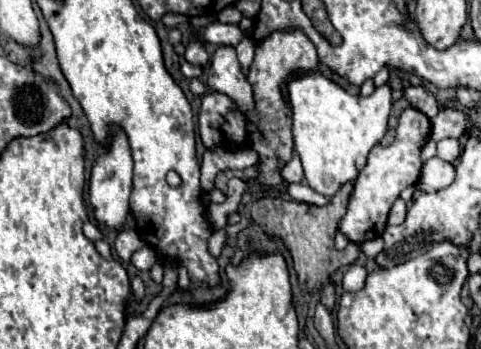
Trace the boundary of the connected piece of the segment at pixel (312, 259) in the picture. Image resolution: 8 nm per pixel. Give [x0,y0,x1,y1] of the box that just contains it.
[251,182,361,290]

